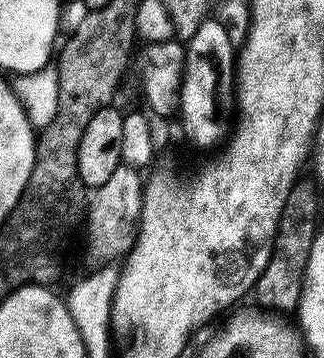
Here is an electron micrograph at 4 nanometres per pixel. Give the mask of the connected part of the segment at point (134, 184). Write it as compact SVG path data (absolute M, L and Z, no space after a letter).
M122 166L110 174L102 186L91 189L90 199L86 204L86 228L88 224L88 249L84 256L92 266L111 265L127 256L136 238L138 216L144 192L142 176L131 166Z

